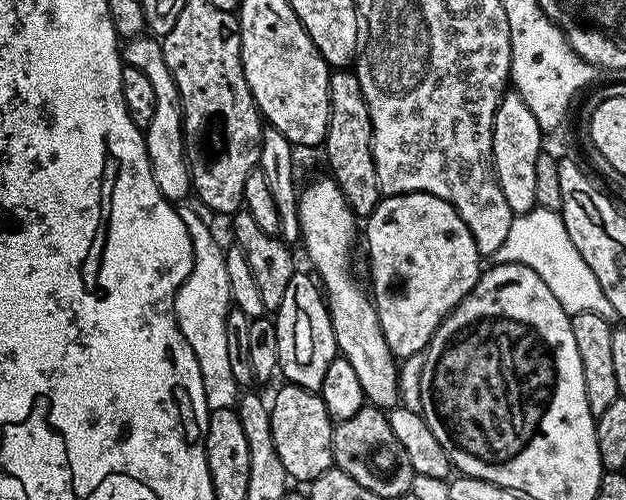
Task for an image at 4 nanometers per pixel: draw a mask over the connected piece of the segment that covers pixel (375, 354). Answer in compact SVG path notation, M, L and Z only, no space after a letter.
M331 178L325 180L313 180L309 185L300 189L297 201L299 202L299 222L301 223L301 235L305 252L309 255L311 263L317 267L316 275L319 277L320 287L323 289L324 299L329 305L329 317L331 326L335 330L335 342L337 351L351 367L359 378L359 386L363 386L363 394L366 401L374 408L389 410L398 403L397 373L398 361L395 359L387 342L383 338L383 328L379 326L379 314L375 310L372 299L363 289L357 285L353 272L349 269L349 255L353 252L353 223L355 217L343 198L343 190Z

